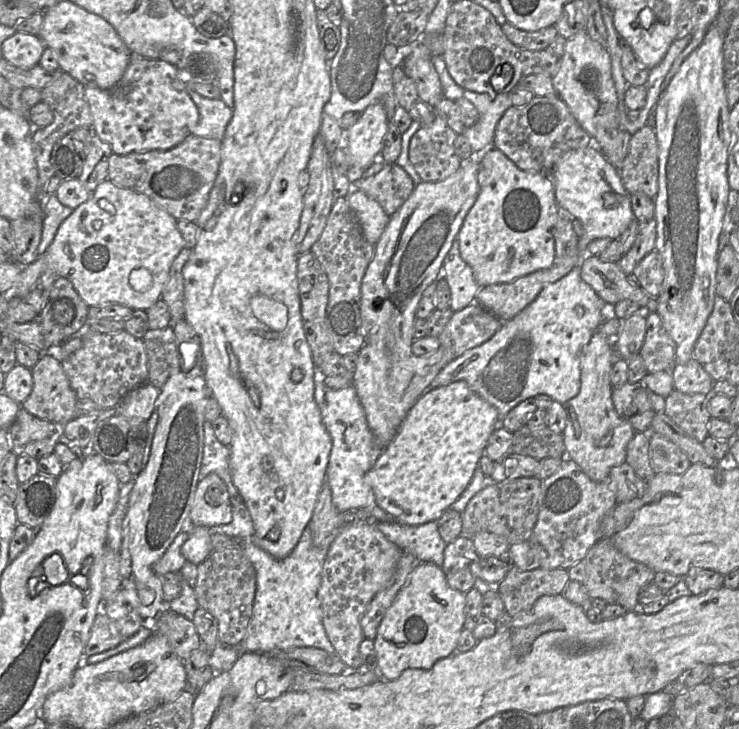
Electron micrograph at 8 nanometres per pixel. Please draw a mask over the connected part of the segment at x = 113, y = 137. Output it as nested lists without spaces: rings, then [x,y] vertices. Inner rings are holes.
[[[132,55],[121,80],[113,88],[84,87],[93,120],[93,133],[118,155],[169,150],[189,136],[199,121],[198,108],[183,82],[182,72],[163,60]]]

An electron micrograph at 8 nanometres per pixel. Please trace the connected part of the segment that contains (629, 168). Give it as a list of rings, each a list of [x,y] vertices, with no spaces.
[[[643,126],[631,135],[619,174],[628,193],[643,193],[654,199],[658,193],[658,143],[653,127]]]

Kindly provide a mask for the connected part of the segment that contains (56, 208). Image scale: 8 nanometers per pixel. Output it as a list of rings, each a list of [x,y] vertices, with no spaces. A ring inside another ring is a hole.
[[[56,194],[42,196],[43,225],[42,237],[37,252],[42,255],[52,243],[61,223],[68,218],[73,209],[63,205]]]

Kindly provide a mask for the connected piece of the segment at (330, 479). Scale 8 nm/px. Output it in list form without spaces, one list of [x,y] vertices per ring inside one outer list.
[[[315,366],[314,398],[332,440],[326,472],[326,483],[332,492],[332,502],[340,512],[364,510],[371,514],[371,510],[379,506],[373,489],[366,481],[366,474],[374,466],[384,448],[379,447],[374,439],[354,386],[334,390],[325,385],[325,378],[323,372]]]

